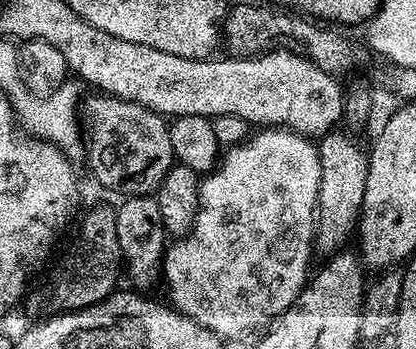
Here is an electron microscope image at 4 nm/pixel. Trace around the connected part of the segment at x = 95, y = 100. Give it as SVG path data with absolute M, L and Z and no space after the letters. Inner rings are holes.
M86 96L79 105L84 128L85 125L89 128L85 149L89 152L89 169L94 179L105 189L118 189L126 198L156 194L167 171L175 164L166 118L134 101L96 96Z

